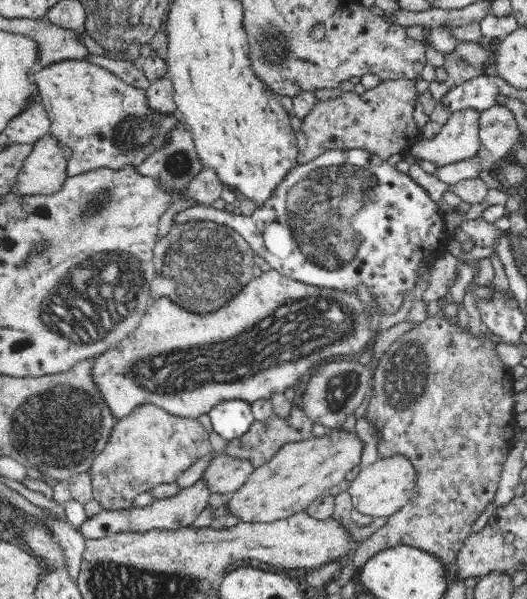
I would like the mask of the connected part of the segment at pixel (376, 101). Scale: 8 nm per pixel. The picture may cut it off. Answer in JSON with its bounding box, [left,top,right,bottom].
[296,80,418,163]

